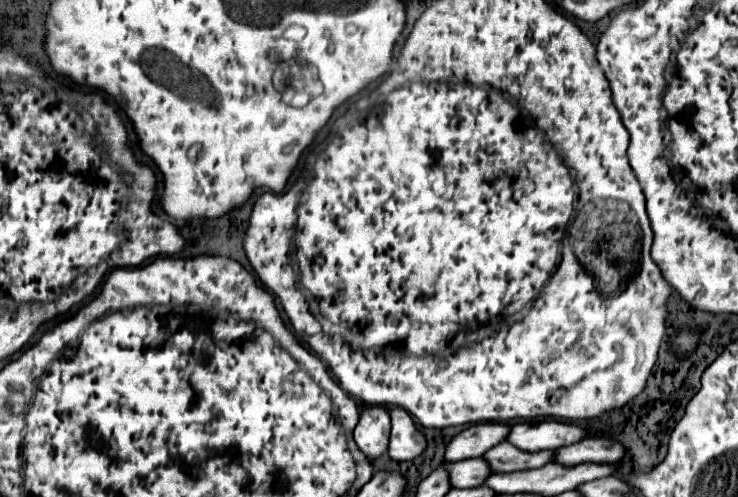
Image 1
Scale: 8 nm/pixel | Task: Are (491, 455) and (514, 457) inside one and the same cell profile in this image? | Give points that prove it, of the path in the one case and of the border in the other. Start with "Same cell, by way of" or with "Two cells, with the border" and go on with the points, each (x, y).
Same cell, by way of (503, 455)

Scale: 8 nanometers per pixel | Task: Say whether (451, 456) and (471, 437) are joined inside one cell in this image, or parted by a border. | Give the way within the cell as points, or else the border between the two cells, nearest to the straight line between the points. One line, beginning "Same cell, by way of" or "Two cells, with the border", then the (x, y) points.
Same cell, by way of (462, 446)

